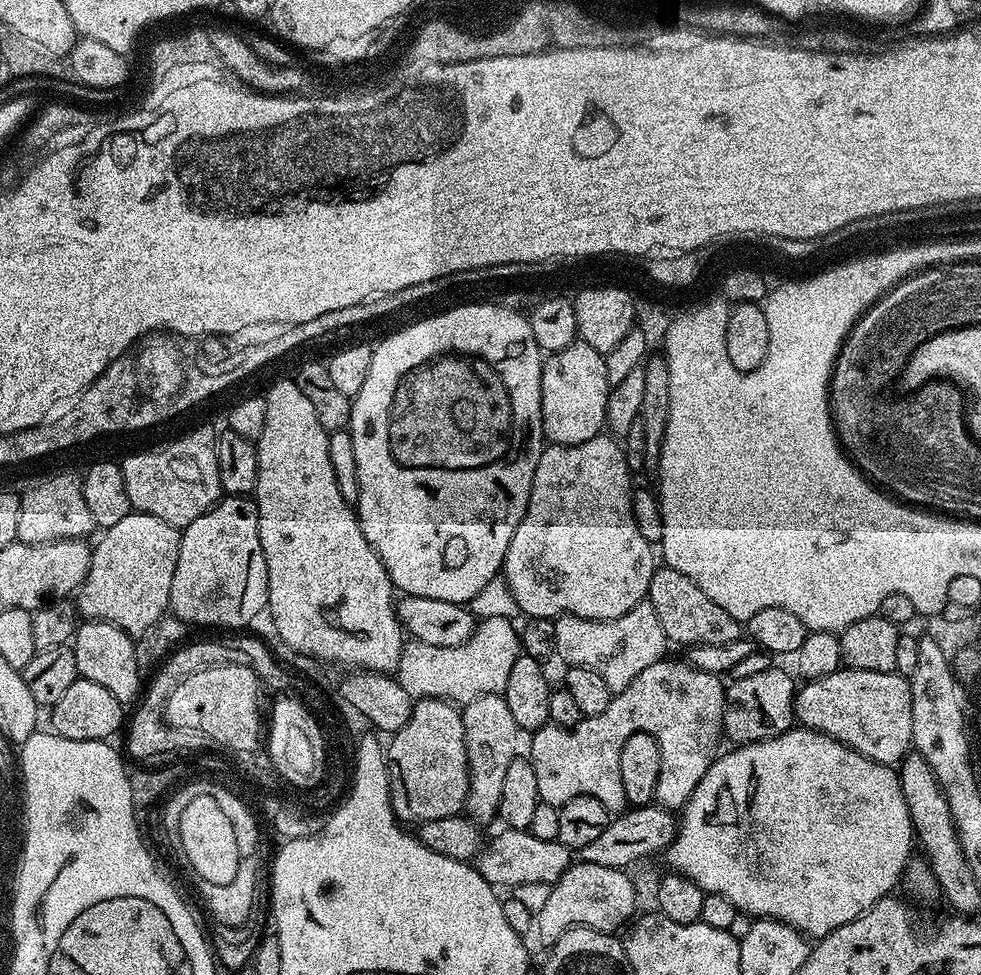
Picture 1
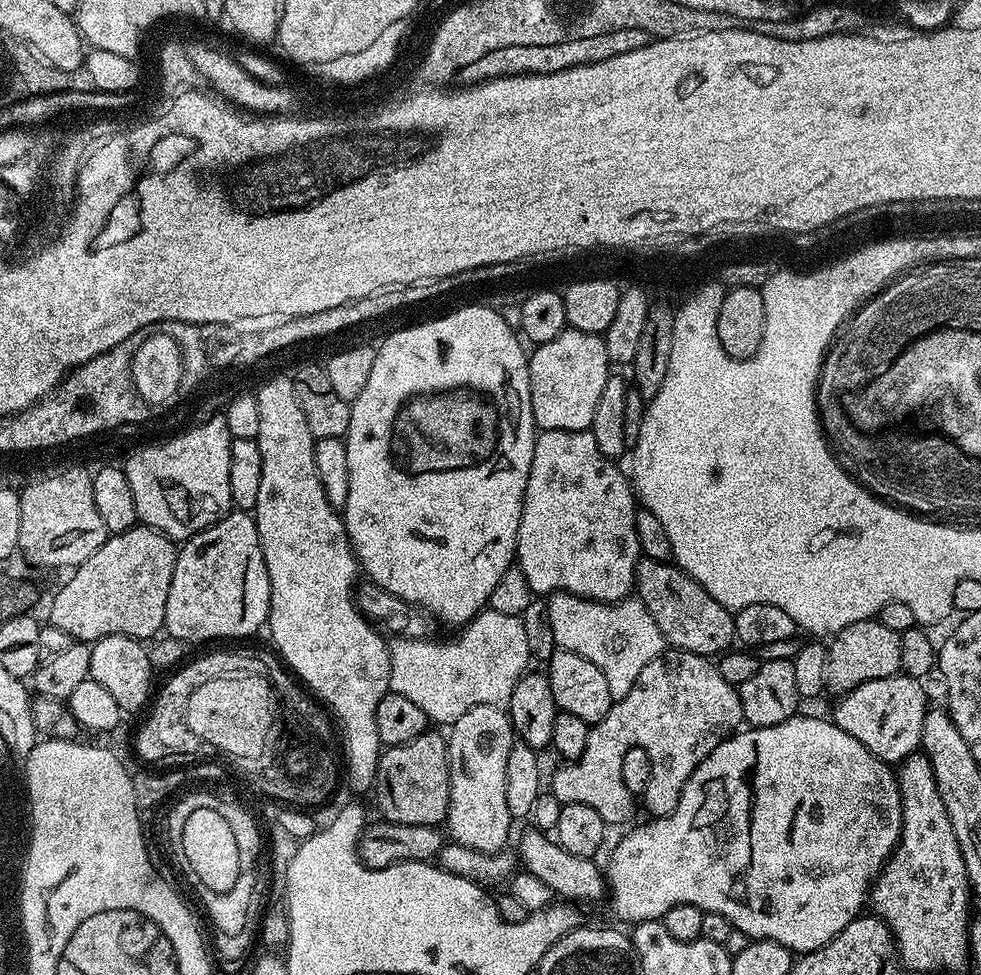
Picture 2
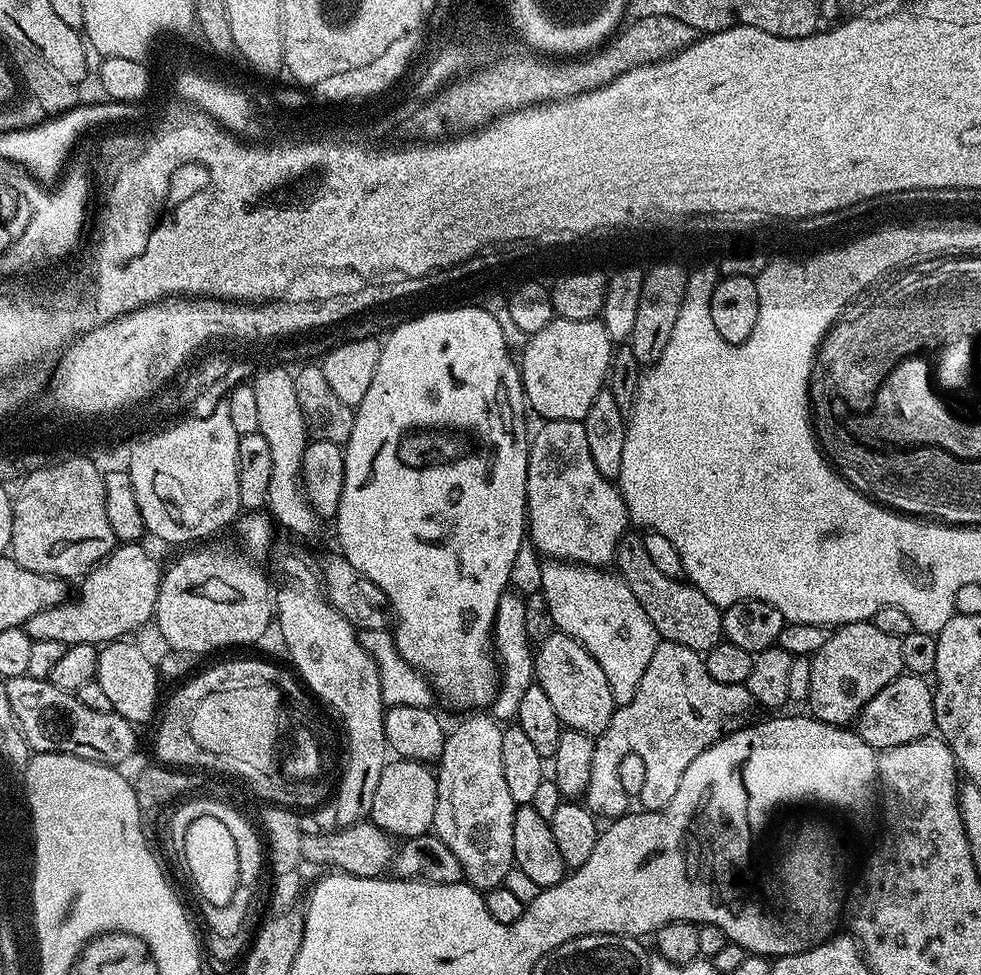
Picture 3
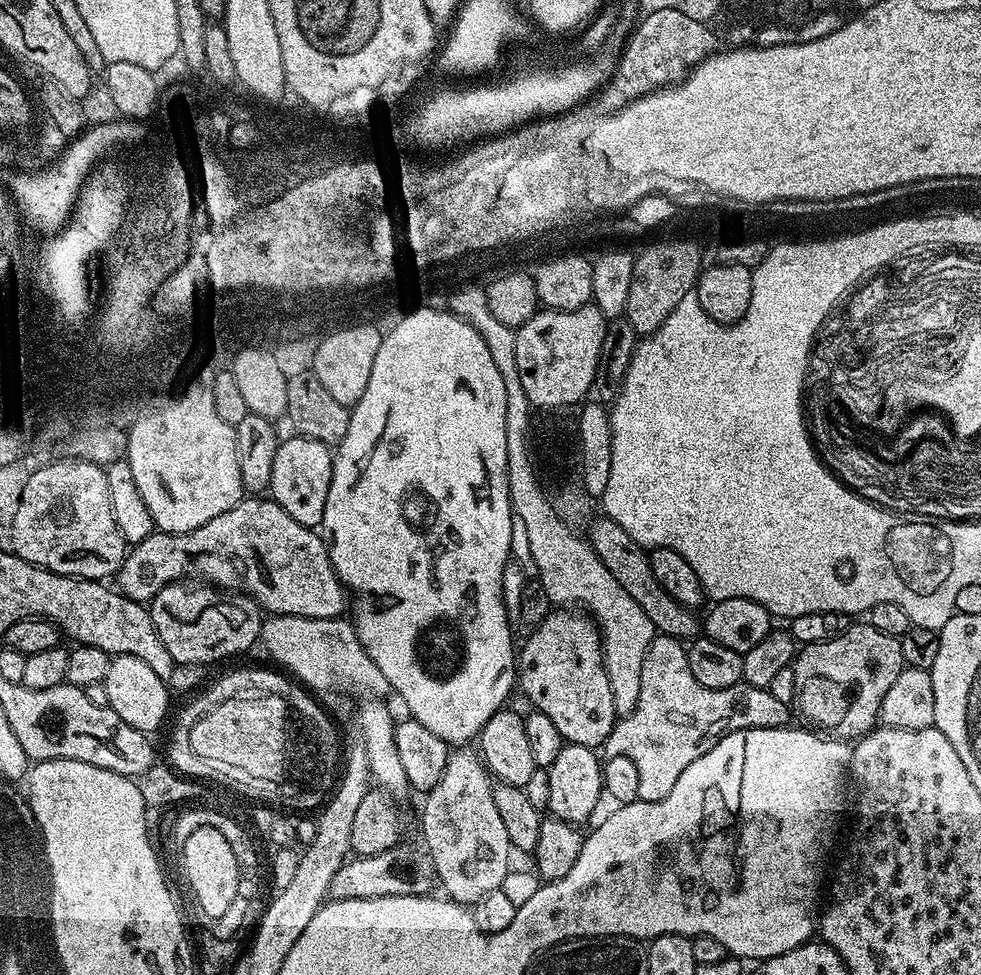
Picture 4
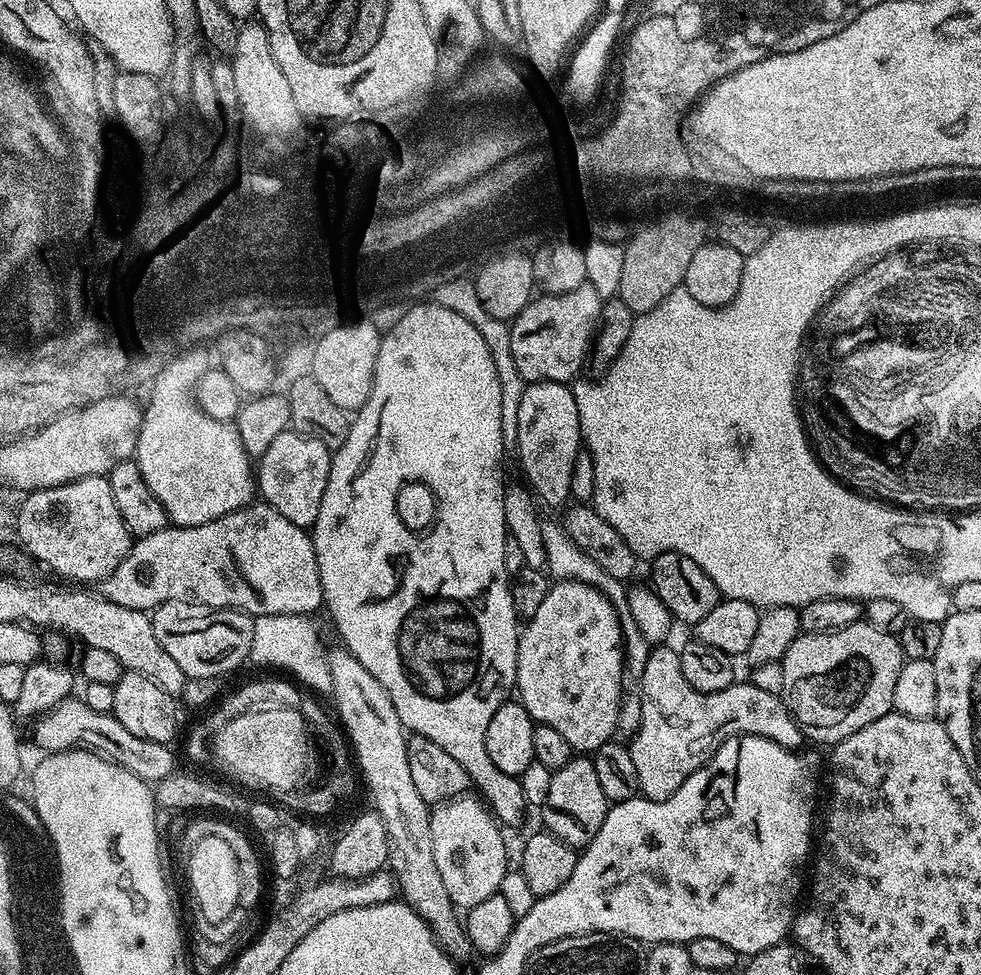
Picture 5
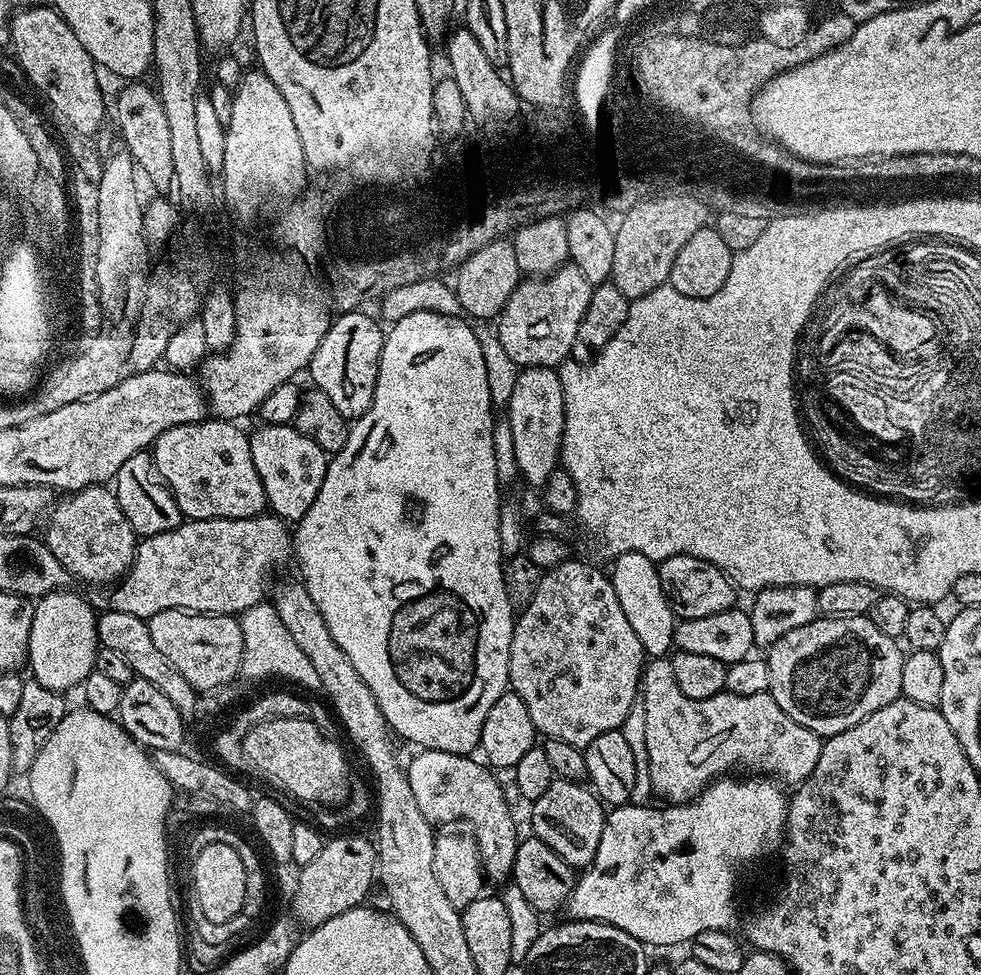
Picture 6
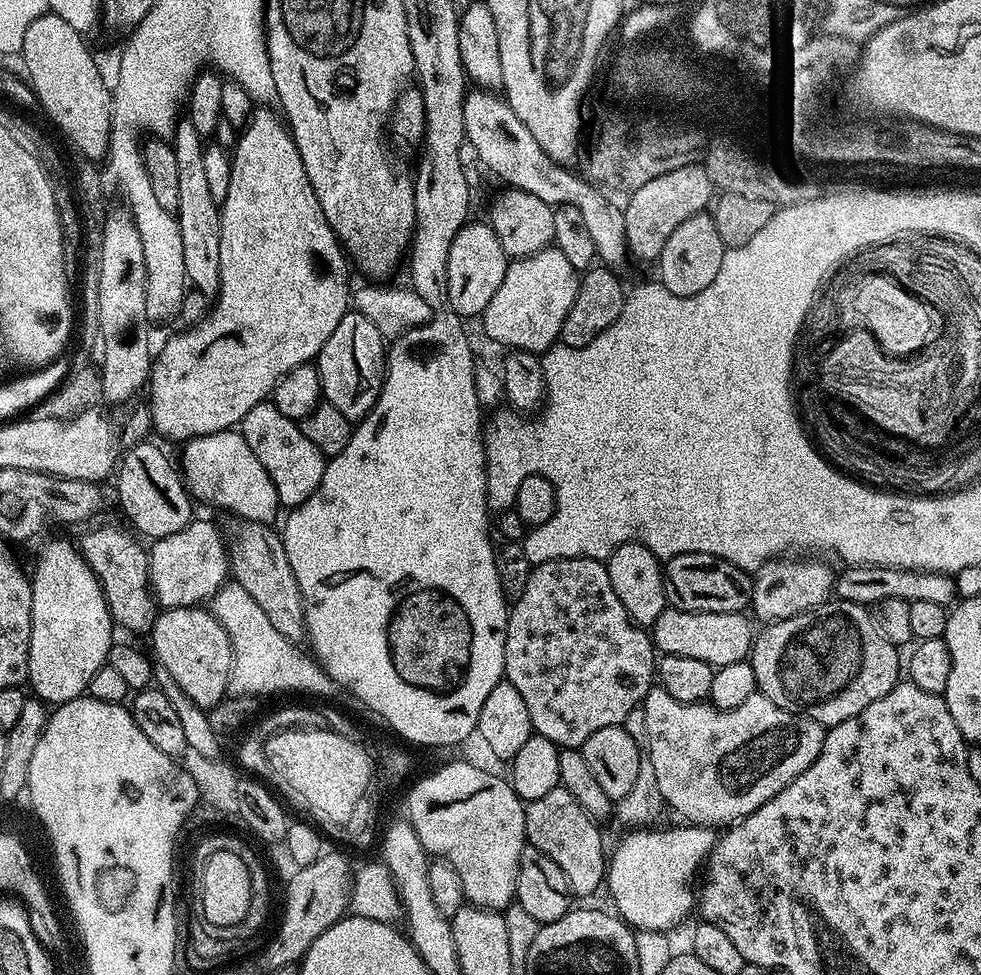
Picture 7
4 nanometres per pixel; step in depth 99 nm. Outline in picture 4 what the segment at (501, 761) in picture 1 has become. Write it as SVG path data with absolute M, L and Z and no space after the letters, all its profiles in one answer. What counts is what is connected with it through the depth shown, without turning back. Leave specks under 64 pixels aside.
M460 746L449 751L442 778L423 797L424 809L420 812L423 847L434 858L438 884L448 891L447 899L465 906L476 904L486 894L498 890L513 863L514 849L495 805L493 787L494 777L479 751Z

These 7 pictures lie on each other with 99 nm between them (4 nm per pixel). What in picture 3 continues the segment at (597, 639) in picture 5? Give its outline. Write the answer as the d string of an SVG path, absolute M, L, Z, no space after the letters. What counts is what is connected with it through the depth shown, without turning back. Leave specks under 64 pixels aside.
M553 630L544 640L539 641L534 652L534 683L550 698L554 714L558 714L565 729L573 728L590 737L604 733L610 726L612 713L617 704L612 697L610 682L602 674L602 666L590 658L590 654L574 638L564 632Z

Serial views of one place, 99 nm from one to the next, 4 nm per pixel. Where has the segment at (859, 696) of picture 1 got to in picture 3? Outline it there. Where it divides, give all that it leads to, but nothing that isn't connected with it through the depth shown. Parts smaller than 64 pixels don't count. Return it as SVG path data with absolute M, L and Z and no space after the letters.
M901 674L894 682L890 682L882 690L878 690L878 694L874 694L874 698L870 698L870 702L866 702L866 706L855 721L855 731L860 733L861 738L871 748L877 750L883 750L890 746L906 746L906 742L921 740L936 727L936 715L934 714L934 702L932 701L933 695L933 685L925 677Z

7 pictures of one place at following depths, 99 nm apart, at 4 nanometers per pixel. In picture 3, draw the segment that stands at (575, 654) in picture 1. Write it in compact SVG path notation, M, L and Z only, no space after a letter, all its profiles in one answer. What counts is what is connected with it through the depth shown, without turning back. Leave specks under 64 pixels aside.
M548 560L541 563L542 586L553 629L564 632L579 642L602 666L606 682L610 682L612 697L617 706L630 702L650 657L661 638L654 630L654 622L646 618L638 598L634 598L630 586L615 571L604 568L588 568L584 564L569 564L567 560Z

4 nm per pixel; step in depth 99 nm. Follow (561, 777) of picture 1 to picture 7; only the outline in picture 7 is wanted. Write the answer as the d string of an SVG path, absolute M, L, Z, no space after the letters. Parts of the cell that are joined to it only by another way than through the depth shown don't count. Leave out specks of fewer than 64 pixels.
M653 686L644 695L642 707L644 710L644 721L646 722L646 746L650 750L650 759L654 765L654 779L658 781L658 790L662 794L665 805L669 809L672 807L684 819L681 821L687 822L692 826L717 826L716 824L731 826L737 820L743 820L745 816L749 816L751 812L758 810L758 806L762 806L770 798L774 798L774 794L778 794L778 790L782 790L790 781L798 778L798 774L802 774L802 770L806 770L814 762L814 758L818 758L826 735L825 725L814 722L808 716L787 712L782 706L770 702L770 698L766 698L758 690L753 692L750 698L746 698L746 702L742 702L742 706L718 708L711 702L698 704L678 702L674 698L670 698L670 694L666 694L664 688Z

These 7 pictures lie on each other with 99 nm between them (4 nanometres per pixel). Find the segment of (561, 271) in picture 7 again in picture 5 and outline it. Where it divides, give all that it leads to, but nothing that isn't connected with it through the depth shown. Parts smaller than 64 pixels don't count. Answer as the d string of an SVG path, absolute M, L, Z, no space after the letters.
M587 282L570 290L566 294L550 296L537 295L529 300L525 308L510 322L510 354L514 358L514 366L518 370L520 379L525 382L533 380L549 380L559 384L568 384L581 375L580 367L585 367L590 356L590 345L597 335L598 325L601 323L602 301L598 290Z

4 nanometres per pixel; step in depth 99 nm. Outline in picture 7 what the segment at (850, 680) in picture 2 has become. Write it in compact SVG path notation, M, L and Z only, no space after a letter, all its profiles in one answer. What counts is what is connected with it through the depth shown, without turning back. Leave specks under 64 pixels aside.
M832 598L825 603L819 604L816 608L798 613L797 616L765 623L761 628L764 629L761 632L759 629L755 633L750 653L750 663L754 670L754 678L756 679L758 691L766 698L770 698L770 702L774 702L778 706L785 708L787 712L795 712L801 716L808 716L819 724L831 726L838 722L846 722L846 718L854 718L854 714L862 714L862 710L866 710L866 706L870 706L870 702L878 702L878 698L882 698L882 694L890 694L892 687L901 679L902 656L896 653L899 652L897 645L892 644L878 631L876 623L872 620L872 613L865 605Z

